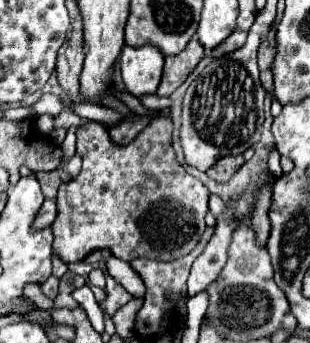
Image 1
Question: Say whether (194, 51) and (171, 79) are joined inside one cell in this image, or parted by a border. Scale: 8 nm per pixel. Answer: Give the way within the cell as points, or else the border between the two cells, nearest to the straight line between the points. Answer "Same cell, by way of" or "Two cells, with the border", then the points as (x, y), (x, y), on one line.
Same cell, by way of (179, 66)

